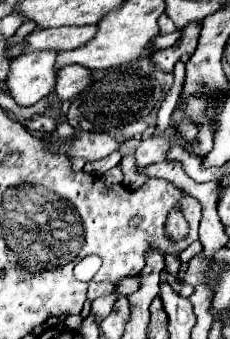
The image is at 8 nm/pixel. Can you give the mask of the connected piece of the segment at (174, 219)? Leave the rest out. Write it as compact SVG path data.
M178 210L170 212L170 218L168 218L168 236L172 240L180 240L186 236L186 220L182 218L182 214Z

